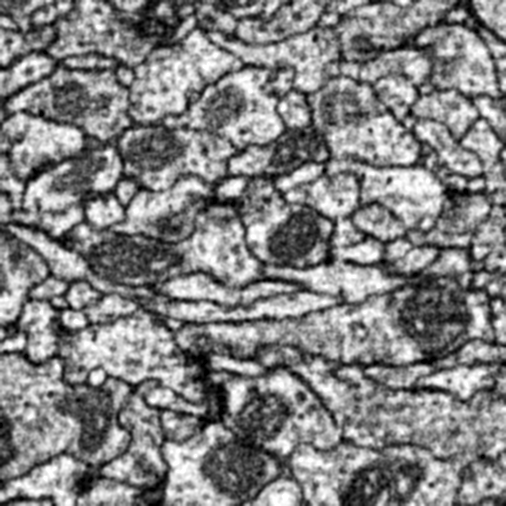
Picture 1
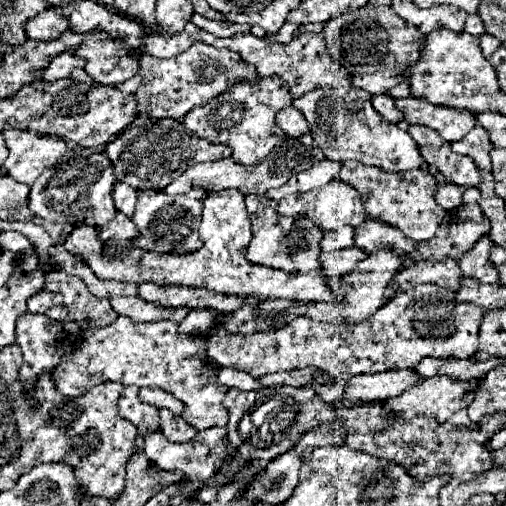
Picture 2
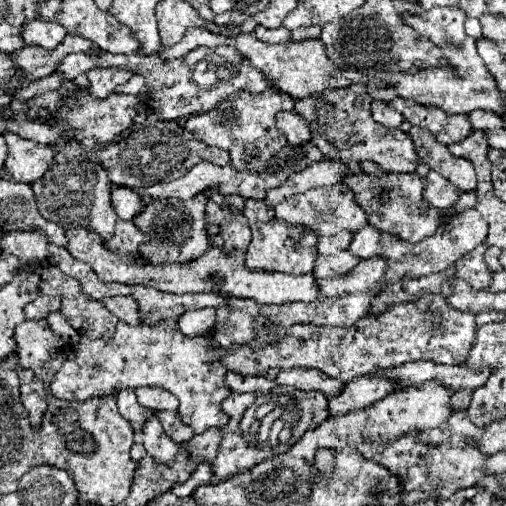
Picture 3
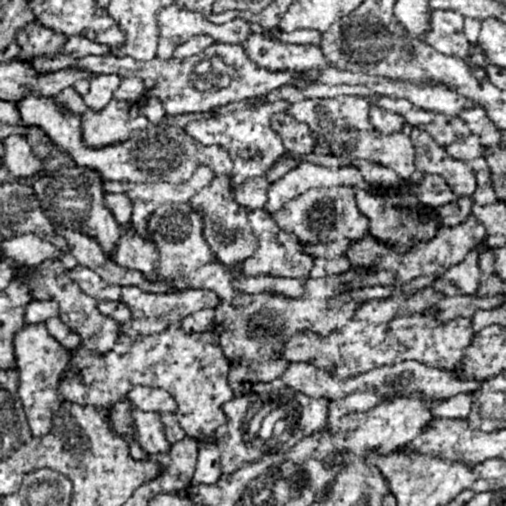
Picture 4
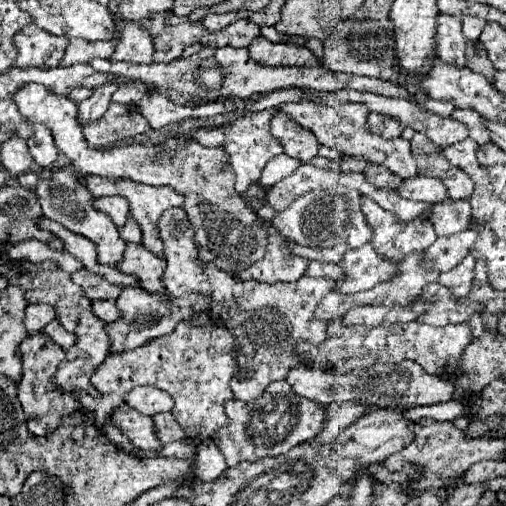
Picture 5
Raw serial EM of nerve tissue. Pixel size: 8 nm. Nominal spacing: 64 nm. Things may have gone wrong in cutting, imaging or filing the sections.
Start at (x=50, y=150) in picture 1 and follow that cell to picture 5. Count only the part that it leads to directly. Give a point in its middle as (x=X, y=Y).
(x=15, y=157)

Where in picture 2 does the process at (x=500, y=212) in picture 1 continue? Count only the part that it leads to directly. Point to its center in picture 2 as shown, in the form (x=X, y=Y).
(x=475, y=264)

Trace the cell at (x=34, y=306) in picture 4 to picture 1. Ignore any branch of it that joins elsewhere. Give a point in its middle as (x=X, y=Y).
(x=51, y=288)

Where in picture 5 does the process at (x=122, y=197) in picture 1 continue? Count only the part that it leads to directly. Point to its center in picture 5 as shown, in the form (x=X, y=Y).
(x=118, y=210)

